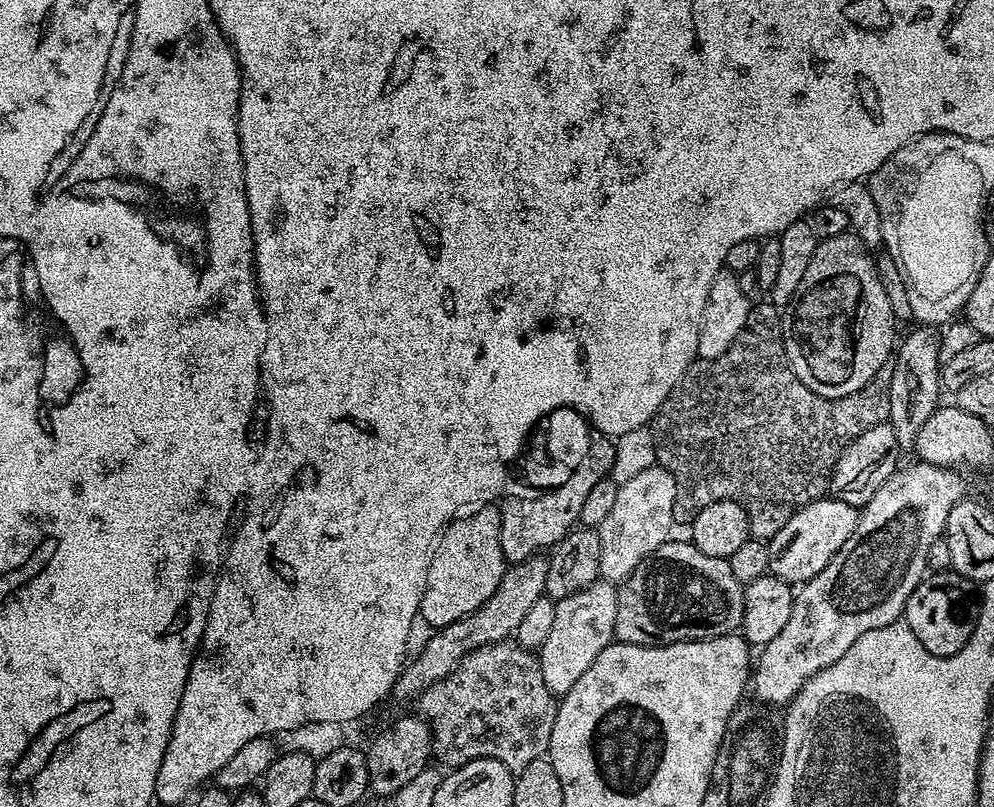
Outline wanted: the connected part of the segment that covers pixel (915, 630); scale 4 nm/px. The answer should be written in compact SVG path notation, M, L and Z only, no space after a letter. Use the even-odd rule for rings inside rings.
M951 570L925 575L910 594L904 607L903 623L908 624L914 638L935 656L953 656L966 646L976 625L978 592L973 581Z

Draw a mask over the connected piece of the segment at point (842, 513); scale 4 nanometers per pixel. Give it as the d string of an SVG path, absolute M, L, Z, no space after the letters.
M821 498L811 500L806 506L802 506L767 541L768 546L768 572L784 580L787 584L799 586L814 578L842 550L842 542L854 534L854 526L858 515L857 505L848 504L845 500L835 498Z

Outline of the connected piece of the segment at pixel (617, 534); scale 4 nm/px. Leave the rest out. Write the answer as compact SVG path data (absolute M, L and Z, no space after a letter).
M653 466L642 470L642 474L630 478L630 482L615 489L616 497L598 525L600 553L598 554L599 575L608 582L627 580L641 562L655 556L663 544L669 543L668 531L674 528L672 507L676 497L676 483L666 469Z

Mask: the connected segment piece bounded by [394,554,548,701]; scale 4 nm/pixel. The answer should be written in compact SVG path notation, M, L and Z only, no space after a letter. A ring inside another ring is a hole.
M537 554L528 560L523 560L521 564L513 564L507 569L498 582L498 590L490 594L490 598L478 610L474 610L469 616L464 616L460 620L453 620L437 636L432 636L424 644L424 649L413 655L407 661L406 667L401 671L396 679L394 696L400 700L411 701L413 698L425 692L427 688L445 680L456 665L472 651L473 648L481 648L484 644L498 644L507 641L516 631L516 627L530 614L530 606L540 600L545 595L544 587L548 581L548 556Z

